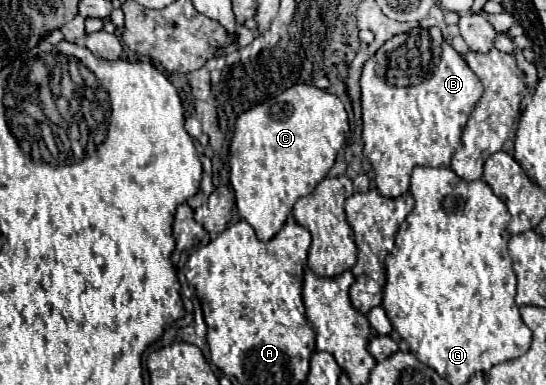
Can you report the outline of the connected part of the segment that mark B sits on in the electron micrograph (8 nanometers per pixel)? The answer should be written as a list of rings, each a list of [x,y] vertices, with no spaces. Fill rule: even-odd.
[[[410,29],[386,41],[374,57],[370,57],[360,77],[361,108],[364,131],[364,155],[374,169],[376,187],[384,197],[398,197],[408,191],[410,173],[416,165],[440,167],[450,165],[450,159],[460,145],[462,129],[482,95],[482,83],[466,65],[464,57],[444,41],[438,31],[438,41],[432,41],[430,29]]]

